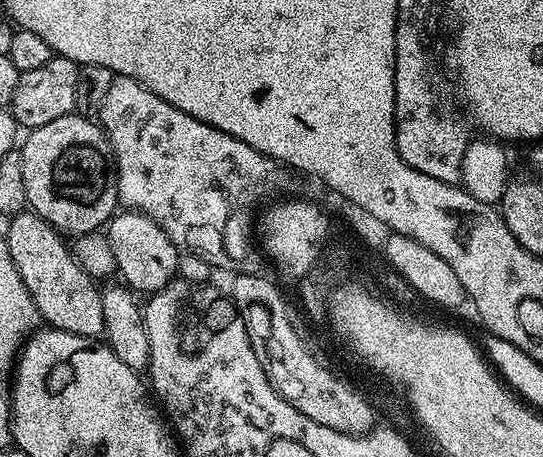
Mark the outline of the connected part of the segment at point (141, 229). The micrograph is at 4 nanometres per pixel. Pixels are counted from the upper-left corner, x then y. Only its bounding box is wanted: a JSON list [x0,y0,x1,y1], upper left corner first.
[105,211,180,294]

